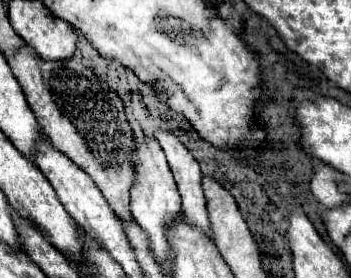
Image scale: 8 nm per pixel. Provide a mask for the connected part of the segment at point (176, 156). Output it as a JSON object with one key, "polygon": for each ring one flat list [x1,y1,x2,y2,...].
{"polygon":[[156,129,154,137,158,139,162,151,166,153,168,165,174,173,180,197,182,197,182,213,190,223,204,229,210,237,210,221,206,211,206,199,202,191,202,171,198,161,192,157,192,153,180,143,180,139,174,133]]}

